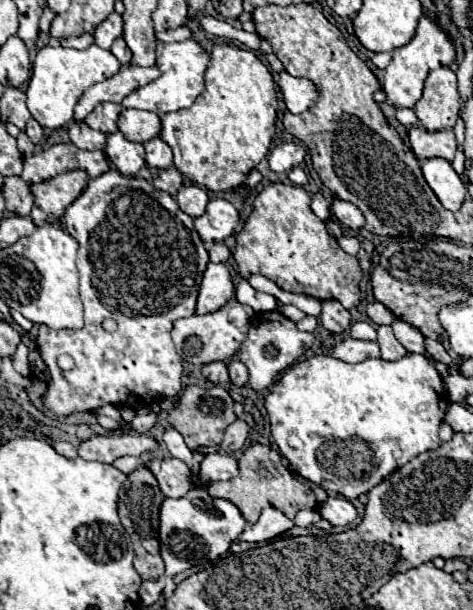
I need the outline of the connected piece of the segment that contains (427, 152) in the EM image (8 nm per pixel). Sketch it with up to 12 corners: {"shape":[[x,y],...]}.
{"shape":[[409,129],[413,153],[453,161],[455,133]]}

